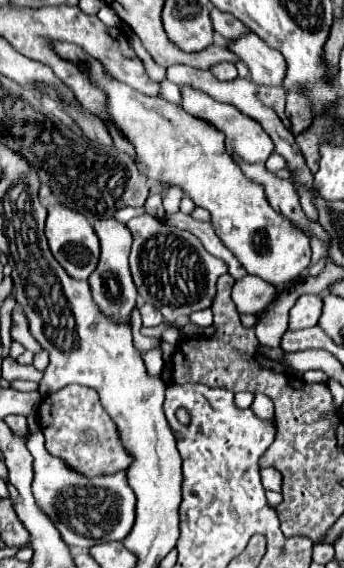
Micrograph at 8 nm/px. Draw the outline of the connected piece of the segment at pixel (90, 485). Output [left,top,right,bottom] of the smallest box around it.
[27,433,135,549]

